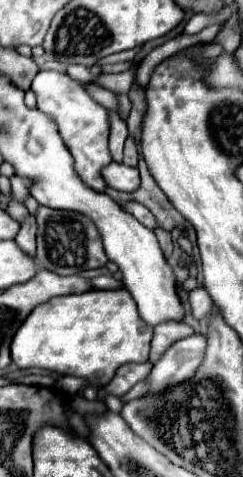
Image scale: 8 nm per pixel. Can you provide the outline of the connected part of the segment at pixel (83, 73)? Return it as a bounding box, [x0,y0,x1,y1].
[67,65,93,81]

